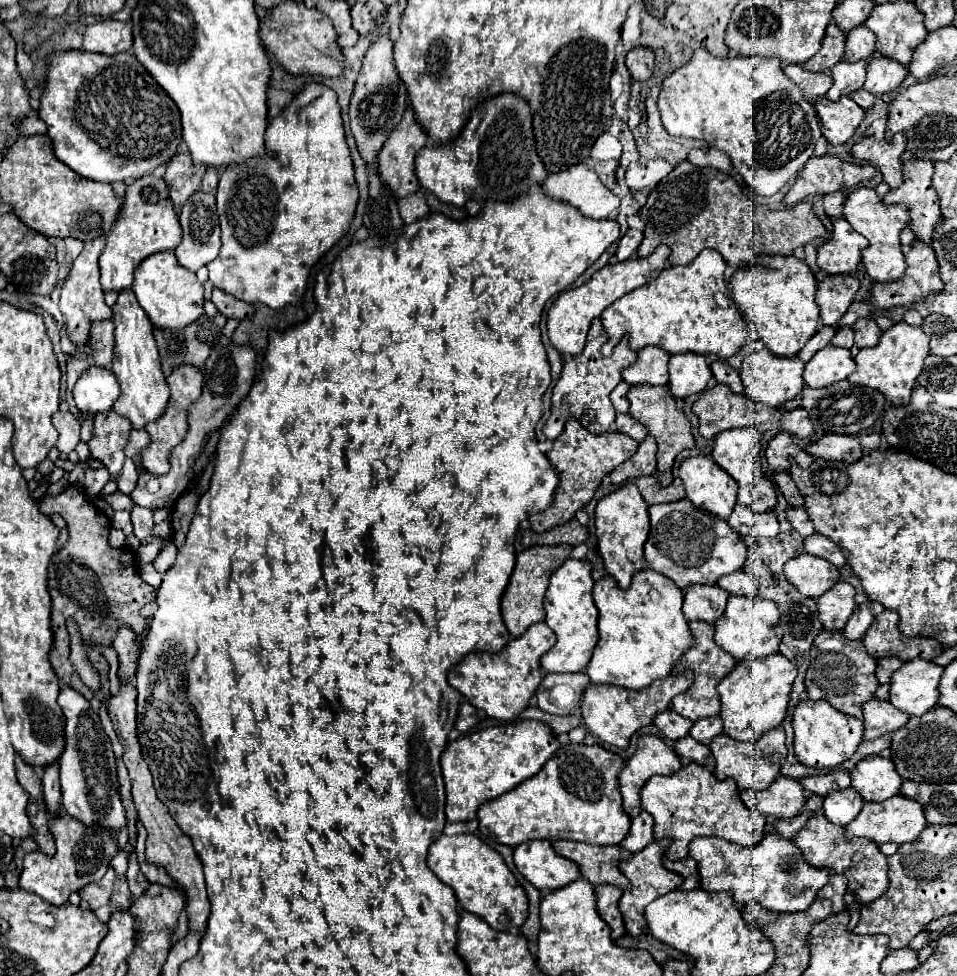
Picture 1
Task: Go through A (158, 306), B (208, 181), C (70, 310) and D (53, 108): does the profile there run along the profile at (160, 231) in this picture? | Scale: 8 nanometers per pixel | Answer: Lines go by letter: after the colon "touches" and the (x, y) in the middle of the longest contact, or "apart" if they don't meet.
A: touches (143, 260)
B: apart
C: touches (98, 266)
D: touches (138, 177)

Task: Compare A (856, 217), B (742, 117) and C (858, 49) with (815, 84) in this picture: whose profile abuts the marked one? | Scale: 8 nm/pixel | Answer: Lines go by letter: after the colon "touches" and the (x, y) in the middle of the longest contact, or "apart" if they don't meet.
A: apart
B: touches (803, 94)
C: apart

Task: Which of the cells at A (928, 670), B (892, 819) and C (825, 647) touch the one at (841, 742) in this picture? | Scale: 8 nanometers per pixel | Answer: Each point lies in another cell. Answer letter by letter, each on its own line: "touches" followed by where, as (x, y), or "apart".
A: apart
B: apart
C: touches (834, 707)

